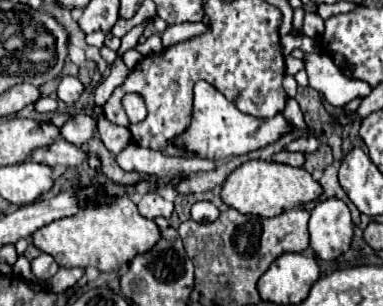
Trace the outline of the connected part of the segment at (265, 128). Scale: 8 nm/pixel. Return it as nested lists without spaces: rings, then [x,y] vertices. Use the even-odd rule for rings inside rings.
[[[201,80],[195,84],[193,120],[187,126],[187,130],[183,134],[179,134],[181,138],[173,138],[171,142],[189,154],[219,162],[219,160],[233,158],[237,154],[247,154],[251,150],[263,148],[263,146],[275,142],[277,138],[281,138],[283,134],[287,134],[289,130],[291,130],[291,126],[285,122],[285,118],[281,114],[277,114],[275,118],[269,118],[269,120],[261,120],[261,118],[243,114],[221,92],[217,92],[211,84]]]

